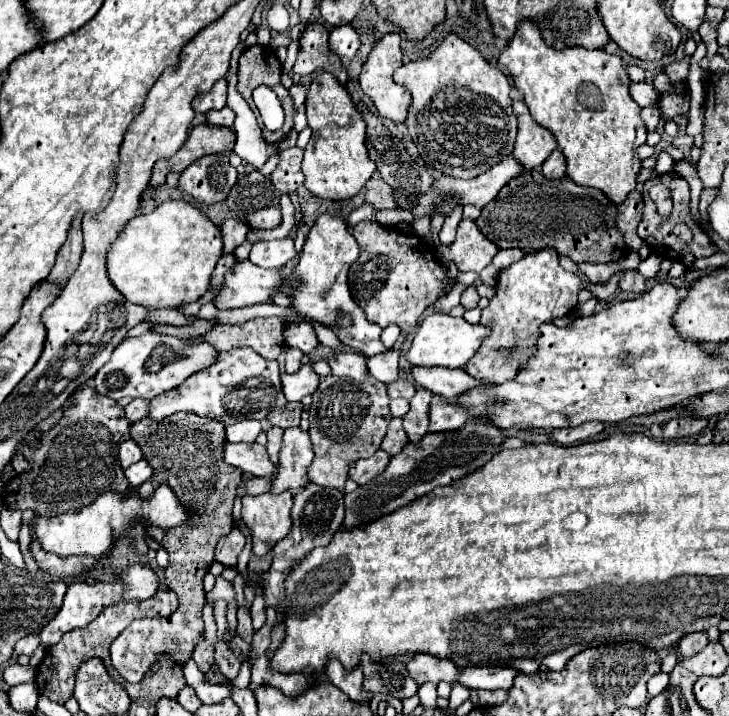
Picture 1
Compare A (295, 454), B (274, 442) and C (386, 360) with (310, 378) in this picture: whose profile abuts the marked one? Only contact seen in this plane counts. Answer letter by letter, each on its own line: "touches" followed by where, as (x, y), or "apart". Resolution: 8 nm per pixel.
A: apart
B: apart
C: apart

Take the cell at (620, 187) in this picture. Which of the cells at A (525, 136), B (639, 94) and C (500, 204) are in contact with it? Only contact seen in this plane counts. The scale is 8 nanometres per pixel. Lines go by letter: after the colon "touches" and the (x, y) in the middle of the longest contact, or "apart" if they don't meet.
A: touches (539, 123)
B: touches (632, 97)
C: touches (593, 188)

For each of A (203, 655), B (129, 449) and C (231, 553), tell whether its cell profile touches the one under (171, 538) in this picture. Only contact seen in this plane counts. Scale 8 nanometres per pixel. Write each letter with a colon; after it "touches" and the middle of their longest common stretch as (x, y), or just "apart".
A: touches (194, 645)
B: touches (137, 446)
C: touches (218, 542)

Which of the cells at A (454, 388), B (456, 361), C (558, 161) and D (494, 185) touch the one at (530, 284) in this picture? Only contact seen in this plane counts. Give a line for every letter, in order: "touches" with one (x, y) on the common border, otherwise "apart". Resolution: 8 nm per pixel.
A: touches (473, 377)
B: touches (481, 343)
C: apart
D: apart

